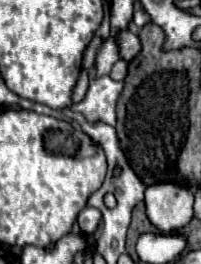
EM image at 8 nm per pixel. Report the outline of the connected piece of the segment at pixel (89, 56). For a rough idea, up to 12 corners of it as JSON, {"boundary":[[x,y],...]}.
{"boundary":[[94,36],[84,52],[82,66],[90,70],[94,66],[102,38]]}

